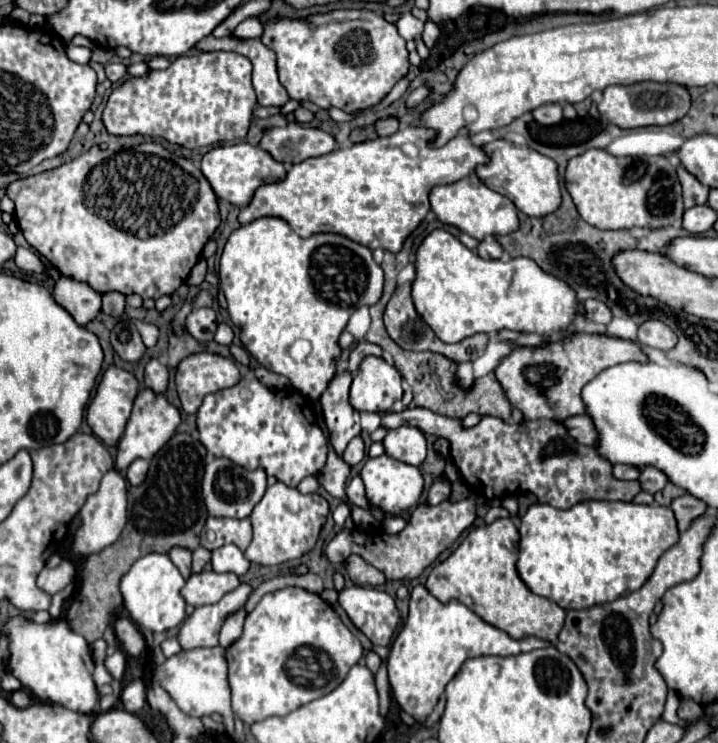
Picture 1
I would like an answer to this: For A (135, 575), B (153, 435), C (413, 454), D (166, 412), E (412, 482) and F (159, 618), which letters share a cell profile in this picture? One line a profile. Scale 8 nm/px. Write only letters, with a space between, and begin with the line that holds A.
A F
B D
C
E

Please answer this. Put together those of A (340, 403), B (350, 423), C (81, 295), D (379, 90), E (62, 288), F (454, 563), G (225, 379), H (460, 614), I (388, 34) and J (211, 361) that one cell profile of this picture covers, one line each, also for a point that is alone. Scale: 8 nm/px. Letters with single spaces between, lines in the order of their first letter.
A B
C E
D I
F
G J
H

